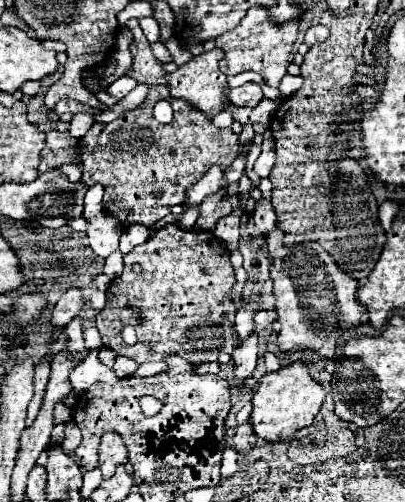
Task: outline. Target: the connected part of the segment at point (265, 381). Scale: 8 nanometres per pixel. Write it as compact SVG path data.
M292 362L276 372L268 372L260 378L258 388L252 396L252 428L256 436L268 440L268 442L278 442L282 438L292 436L296 430L310 426L314 422L314 416L318 414L322 400L324 400L324 388L318 384L304 362Z

